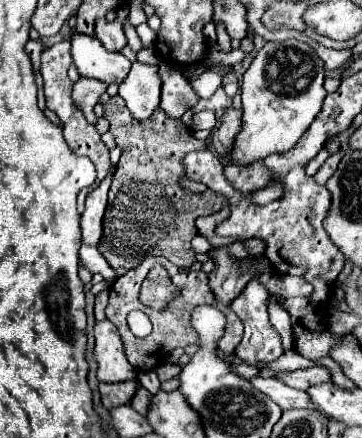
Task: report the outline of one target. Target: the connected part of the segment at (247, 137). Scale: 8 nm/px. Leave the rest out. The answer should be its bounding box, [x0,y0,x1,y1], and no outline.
[230,38,324,164]

